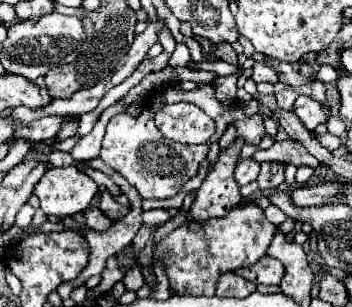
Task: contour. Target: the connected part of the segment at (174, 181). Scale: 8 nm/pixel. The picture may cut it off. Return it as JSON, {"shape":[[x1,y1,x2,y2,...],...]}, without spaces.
{"shape":[[153,98,151,102,143,106,137,118,125,112,113,116,107,124,107,132,105,132,99,156,107,166,119,172,131,186,135,186,141,198,163,200,163,198,173,198,175,194,179,194,185,182,199,172,199,166,209,152,209,144,189,146,189,144,165,140,159,134,153,120,157,108,159,106,155,104,155,98]]}

